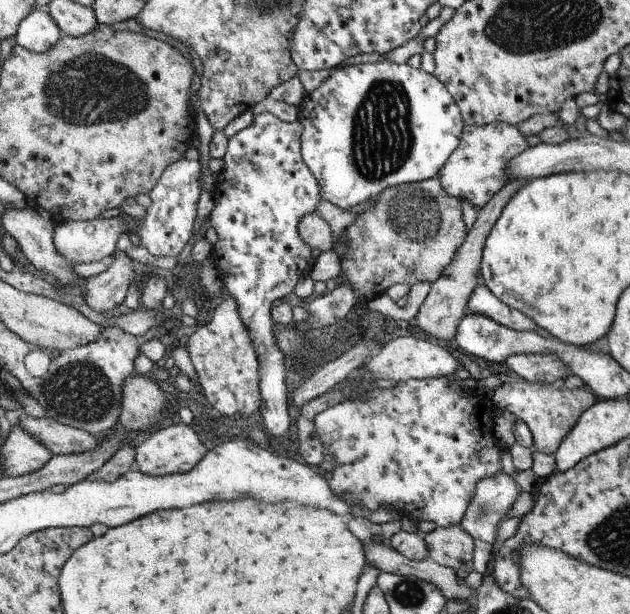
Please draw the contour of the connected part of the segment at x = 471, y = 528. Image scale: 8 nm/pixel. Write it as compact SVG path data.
M502 471L494 476L478 481L472 501L468 505L464 519L461 520L461 527L468 534L471 534L474 540L479 539L479 541L497 544L498 540L495 533L495 526L499 523L500 519L505 517L508 509L513 505L515 499L517 499L517 495L525 489L525 486L529 486L530 483L531 479L525 477L523 474L519 475L519 472L515 472L512 476L509 476Z

